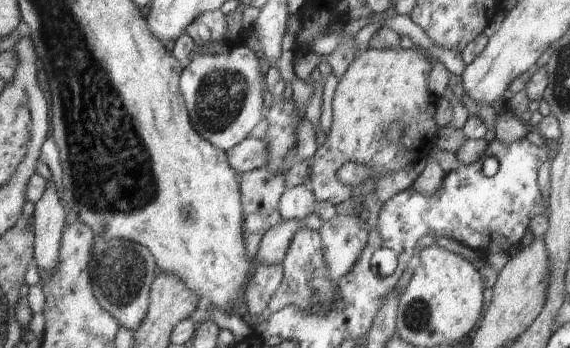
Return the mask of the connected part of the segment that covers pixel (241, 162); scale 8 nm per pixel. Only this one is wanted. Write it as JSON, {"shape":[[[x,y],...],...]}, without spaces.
{"shape":[[[248,137],[225,153],[230,167],[238,173],[244,174],[267,167],[268,145],[265,140]]]}

